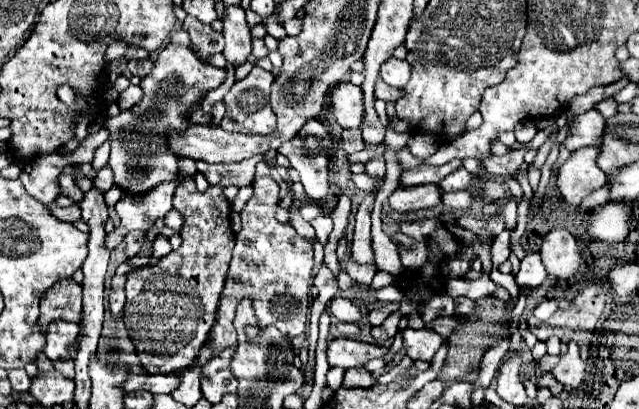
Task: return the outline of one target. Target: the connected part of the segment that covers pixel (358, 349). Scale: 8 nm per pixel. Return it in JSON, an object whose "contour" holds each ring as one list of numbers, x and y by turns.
{"contour":[[338,337,328,345,328,363,330,367,364,367,374,357,384,357,390,347,382,347,376,343,364,343,358,339]]}

